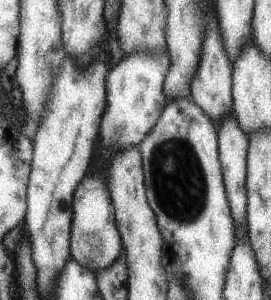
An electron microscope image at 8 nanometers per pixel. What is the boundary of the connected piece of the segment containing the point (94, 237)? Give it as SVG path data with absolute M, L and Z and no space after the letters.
M95 165L86 171L73 191L72 215L70 222L69 258L85 267L94 276L110 267L121 254L121 239L114 221L114 206L104 180L104 174Z

